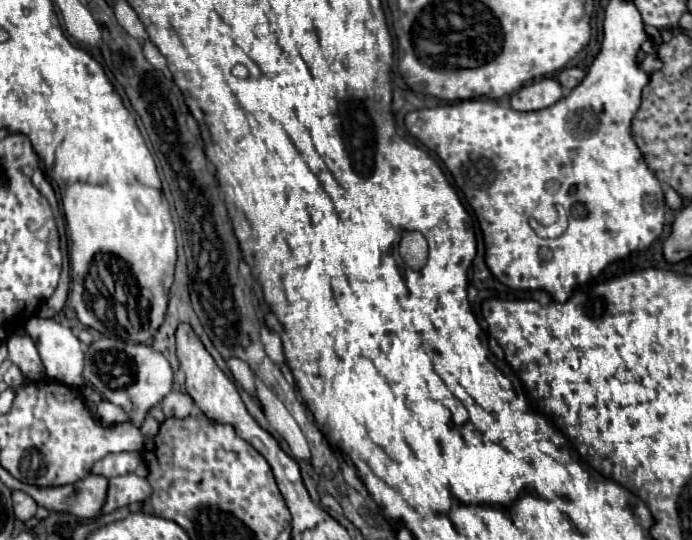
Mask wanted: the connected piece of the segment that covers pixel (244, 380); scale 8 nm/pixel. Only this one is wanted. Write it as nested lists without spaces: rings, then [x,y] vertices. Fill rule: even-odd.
[[[230,358],[230,360],[228,360],[228,368],[230,368],[234,380],[236,380],[246,392],[250,392],[250,394],[254,396],[254,394],[256,394],[256,386],[254,386],[256,380],[254,380],[254,374],[252,374],[250,366],[248,366],[244,360]]]

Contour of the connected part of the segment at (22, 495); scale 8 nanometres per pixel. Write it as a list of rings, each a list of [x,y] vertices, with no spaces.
[[[12,492],[12,500],[14,500],[14,514],[16,514],[18,520],[26,522],[36,514],[38,504],[26,492]]]

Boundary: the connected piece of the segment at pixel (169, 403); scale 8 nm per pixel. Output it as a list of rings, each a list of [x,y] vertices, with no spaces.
[[[170,392],[170,396],[166,396],[166,400],[162,400],[160,406],[162,406],[166,418],[186,418],[190,414],[194,402],[188,394]]]

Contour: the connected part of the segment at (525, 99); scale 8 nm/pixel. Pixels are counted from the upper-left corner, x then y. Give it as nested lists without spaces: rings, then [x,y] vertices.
[[[542,78],[540,82],[532,82],[532,84],[520,88],[518,92],[514,92],[510,96],[510,106],[514,110],[542,110],[542,108],[548,108],[548,106],[556,104],[562,96],[564,94],[562,94],[562,86],[558,84],[558,80],[554,80],[554,78]]]

